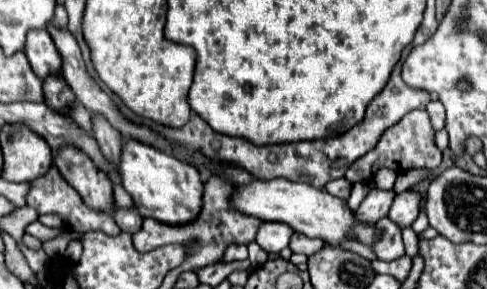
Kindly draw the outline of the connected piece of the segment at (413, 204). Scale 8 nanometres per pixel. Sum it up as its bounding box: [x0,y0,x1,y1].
[389,190,419,228]

